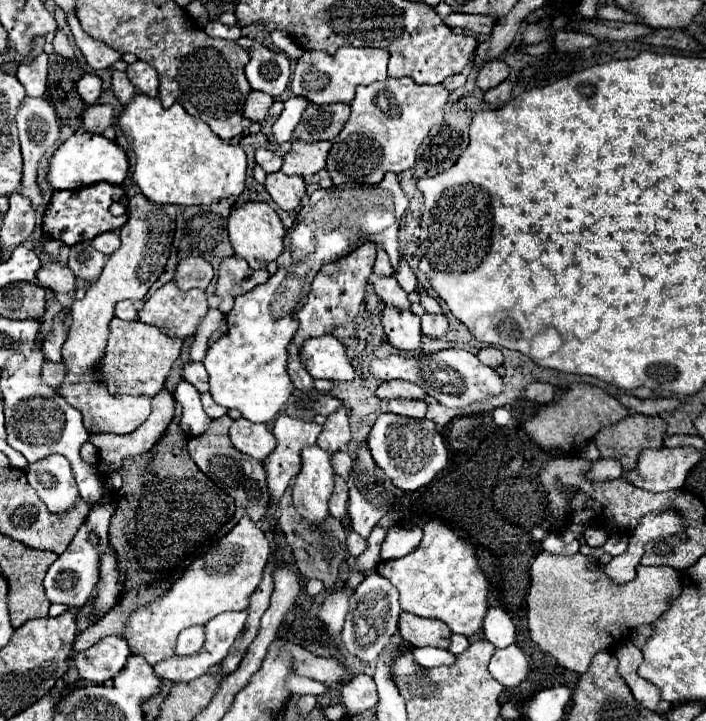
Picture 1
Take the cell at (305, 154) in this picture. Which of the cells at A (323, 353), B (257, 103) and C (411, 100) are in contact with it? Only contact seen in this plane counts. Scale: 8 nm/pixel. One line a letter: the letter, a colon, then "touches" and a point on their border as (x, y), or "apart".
A: apart
B: apart
C: touches (327, 154)

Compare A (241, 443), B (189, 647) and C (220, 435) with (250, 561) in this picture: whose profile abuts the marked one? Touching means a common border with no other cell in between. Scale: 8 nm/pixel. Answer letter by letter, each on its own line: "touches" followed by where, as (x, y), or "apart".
A: apart
B: touches (181, 631)
C: touches (249, 517)

